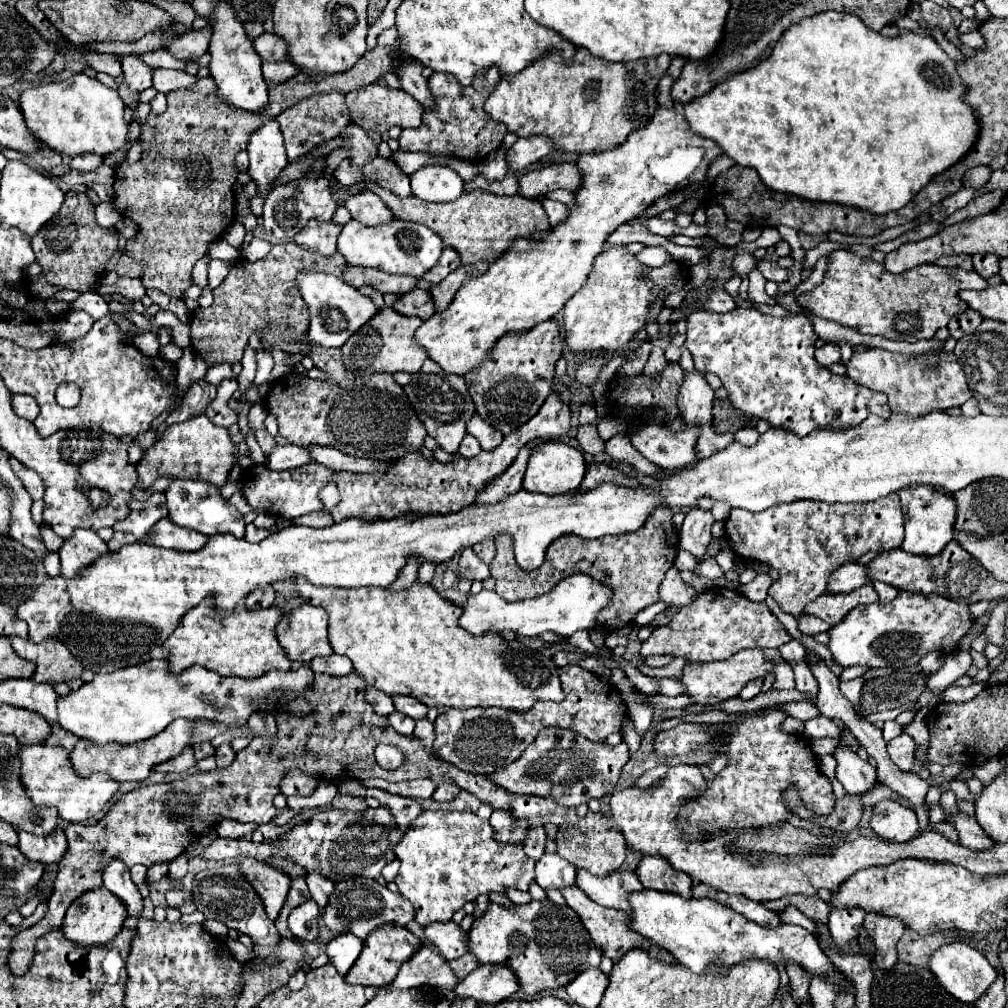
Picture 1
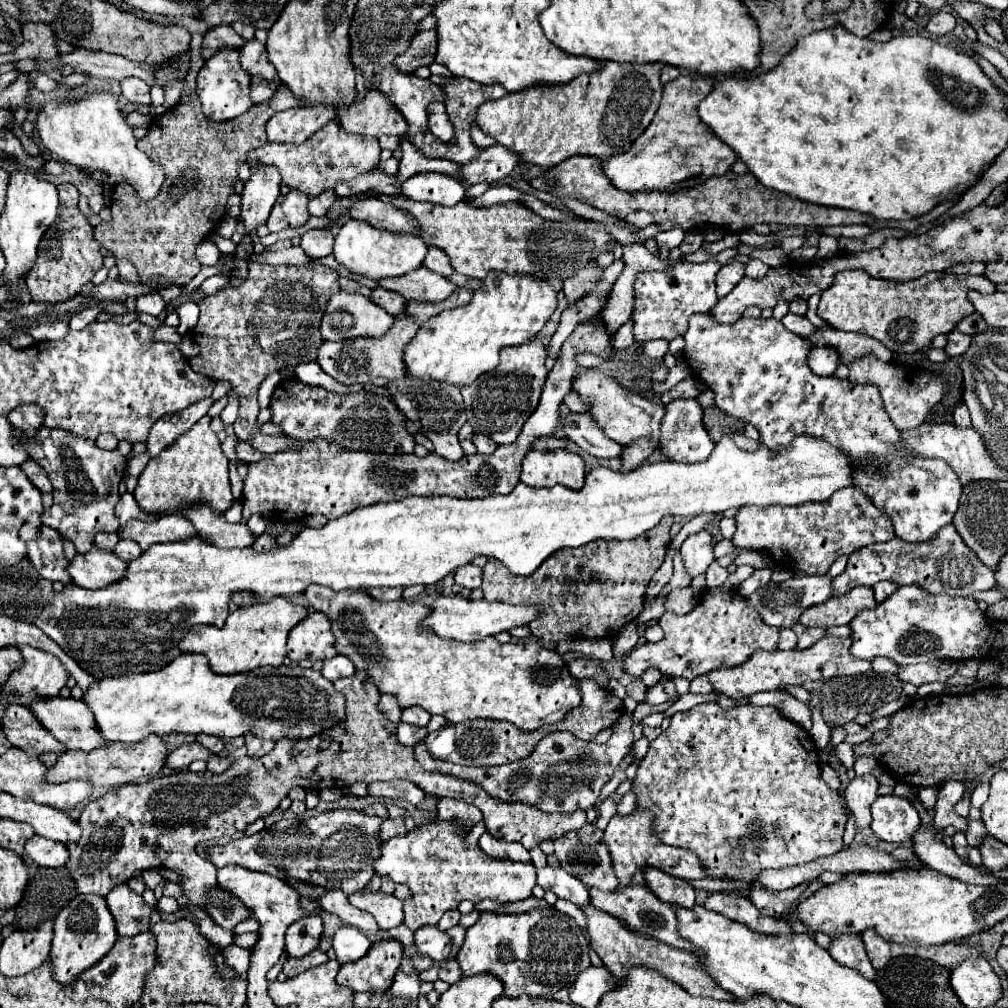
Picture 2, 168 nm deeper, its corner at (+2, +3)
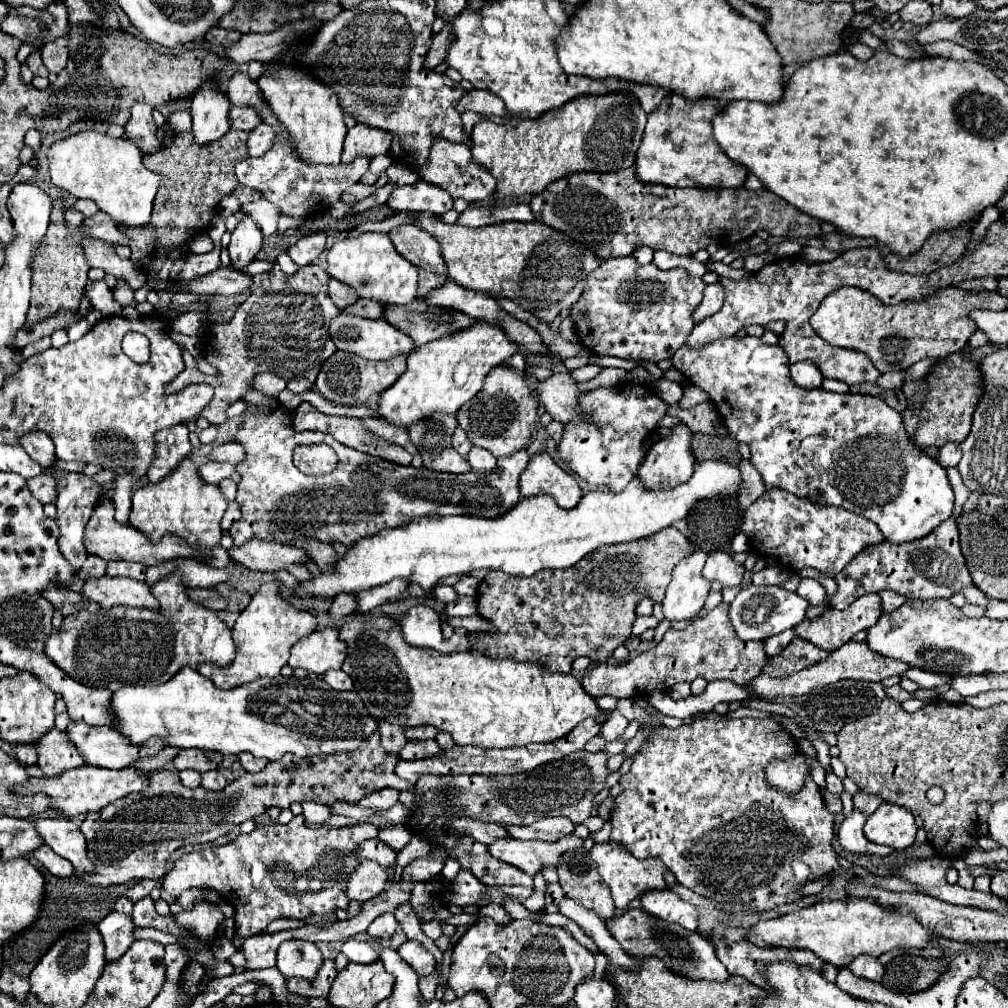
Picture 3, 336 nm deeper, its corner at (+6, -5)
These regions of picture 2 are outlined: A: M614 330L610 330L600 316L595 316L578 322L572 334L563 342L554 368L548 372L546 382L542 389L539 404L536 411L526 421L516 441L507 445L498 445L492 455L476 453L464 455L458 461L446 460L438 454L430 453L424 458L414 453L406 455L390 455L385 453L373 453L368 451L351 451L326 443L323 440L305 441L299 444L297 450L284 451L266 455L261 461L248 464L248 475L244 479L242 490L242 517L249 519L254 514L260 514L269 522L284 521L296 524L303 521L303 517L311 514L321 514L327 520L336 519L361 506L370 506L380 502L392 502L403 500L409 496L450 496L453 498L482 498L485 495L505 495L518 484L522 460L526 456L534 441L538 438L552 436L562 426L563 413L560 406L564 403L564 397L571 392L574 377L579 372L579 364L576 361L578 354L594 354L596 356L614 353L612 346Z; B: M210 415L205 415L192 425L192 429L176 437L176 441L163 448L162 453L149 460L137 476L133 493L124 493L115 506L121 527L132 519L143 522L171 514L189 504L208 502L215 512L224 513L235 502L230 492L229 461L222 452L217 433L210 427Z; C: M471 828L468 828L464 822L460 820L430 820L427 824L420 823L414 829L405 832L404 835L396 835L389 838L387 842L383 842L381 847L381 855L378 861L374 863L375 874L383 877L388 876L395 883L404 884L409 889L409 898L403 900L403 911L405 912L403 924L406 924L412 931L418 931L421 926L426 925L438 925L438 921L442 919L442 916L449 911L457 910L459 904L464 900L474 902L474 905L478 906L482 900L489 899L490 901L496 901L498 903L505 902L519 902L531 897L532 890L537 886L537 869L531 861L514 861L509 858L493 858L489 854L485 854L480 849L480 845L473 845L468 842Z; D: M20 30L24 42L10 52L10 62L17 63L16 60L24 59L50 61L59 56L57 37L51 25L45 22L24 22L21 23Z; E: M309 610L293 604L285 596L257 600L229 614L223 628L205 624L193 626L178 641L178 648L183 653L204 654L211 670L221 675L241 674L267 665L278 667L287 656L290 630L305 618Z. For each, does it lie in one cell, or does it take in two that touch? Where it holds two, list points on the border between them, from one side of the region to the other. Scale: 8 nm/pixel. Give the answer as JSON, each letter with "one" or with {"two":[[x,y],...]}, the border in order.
{"A":"one","B":{"two":[[133,493],[135,500],[145,511],[158,514]]},"C":"one","D":"one","E":"one"}

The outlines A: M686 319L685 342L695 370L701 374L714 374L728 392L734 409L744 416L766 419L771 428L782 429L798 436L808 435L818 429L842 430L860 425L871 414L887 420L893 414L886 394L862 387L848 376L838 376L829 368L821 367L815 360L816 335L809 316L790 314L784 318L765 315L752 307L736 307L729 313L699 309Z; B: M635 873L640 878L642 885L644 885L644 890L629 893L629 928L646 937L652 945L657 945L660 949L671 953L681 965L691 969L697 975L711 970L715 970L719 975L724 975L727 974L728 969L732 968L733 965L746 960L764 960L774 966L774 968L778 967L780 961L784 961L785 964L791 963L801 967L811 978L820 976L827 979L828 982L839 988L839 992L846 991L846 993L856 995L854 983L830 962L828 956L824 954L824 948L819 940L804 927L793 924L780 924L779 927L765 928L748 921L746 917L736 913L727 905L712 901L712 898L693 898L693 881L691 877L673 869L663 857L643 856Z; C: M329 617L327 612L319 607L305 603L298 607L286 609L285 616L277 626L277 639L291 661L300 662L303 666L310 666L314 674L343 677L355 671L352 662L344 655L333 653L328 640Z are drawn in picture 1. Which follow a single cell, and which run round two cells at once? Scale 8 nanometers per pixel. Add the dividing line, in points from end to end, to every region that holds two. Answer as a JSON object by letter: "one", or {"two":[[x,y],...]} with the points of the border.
{"A":"one","B":{"two":[[644,888],[673,892],[692,898]]},"C":{"two":[[333,653],[326,656],[316,656],[309,665]]}}

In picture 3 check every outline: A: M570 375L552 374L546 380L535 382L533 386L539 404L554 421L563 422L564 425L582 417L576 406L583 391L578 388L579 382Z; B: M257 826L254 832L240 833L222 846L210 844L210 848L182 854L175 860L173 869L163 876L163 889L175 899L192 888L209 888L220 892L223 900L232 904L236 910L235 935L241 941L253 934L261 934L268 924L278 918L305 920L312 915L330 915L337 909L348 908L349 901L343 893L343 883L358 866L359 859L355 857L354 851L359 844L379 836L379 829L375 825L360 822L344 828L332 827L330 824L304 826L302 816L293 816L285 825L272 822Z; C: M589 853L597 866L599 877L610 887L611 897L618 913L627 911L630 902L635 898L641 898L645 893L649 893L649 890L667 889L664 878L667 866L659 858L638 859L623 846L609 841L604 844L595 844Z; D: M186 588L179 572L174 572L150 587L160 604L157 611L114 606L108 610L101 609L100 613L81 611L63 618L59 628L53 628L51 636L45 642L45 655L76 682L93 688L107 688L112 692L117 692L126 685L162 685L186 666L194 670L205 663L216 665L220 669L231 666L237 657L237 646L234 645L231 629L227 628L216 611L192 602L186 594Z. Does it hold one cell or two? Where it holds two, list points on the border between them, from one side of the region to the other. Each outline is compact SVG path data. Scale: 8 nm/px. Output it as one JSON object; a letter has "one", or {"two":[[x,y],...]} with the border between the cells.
{"A":"one","B":"one","C":"one","D":"one"}

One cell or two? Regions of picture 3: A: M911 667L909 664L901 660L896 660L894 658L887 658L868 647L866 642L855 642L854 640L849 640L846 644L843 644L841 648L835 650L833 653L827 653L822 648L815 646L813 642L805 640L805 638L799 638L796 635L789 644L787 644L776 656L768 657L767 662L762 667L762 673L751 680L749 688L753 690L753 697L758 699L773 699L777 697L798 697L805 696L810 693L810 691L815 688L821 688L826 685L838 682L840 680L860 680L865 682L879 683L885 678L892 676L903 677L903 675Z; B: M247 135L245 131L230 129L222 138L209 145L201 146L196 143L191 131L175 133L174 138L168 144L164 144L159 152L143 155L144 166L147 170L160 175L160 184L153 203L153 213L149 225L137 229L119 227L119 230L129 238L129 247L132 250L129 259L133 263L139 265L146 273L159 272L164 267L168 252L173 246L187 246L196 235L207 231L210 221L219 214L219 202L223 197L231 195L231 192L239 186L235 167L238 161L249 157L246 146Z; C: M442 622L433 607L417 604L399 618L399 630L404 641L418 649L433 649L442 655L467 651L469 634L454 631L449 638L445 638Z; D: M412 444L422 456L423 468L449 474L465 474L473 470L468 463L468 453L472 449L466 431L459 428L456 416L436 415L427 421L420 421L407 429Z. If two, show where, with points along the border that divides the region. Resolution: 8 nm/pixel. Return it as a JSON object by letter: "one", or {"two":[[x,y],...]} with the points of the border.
{"A":{"two":[[829,653],[824,660],[800,669],[788,676],[774,677],[762,673]]},"B":"one","C":"one","D":{"two":[[458,427],[453,431],[450,442],[466,459]]}}

